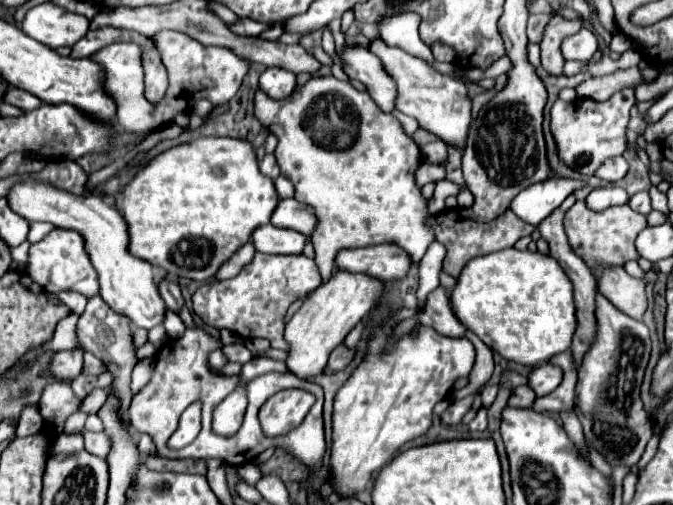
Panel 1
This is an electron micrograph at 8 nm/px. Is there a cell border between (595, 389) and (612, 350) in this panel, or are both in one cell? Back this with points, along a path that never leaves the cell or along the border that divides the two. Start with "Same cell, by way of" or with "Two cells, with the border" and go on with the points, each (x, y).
Same cell, by way of (605, 372)

